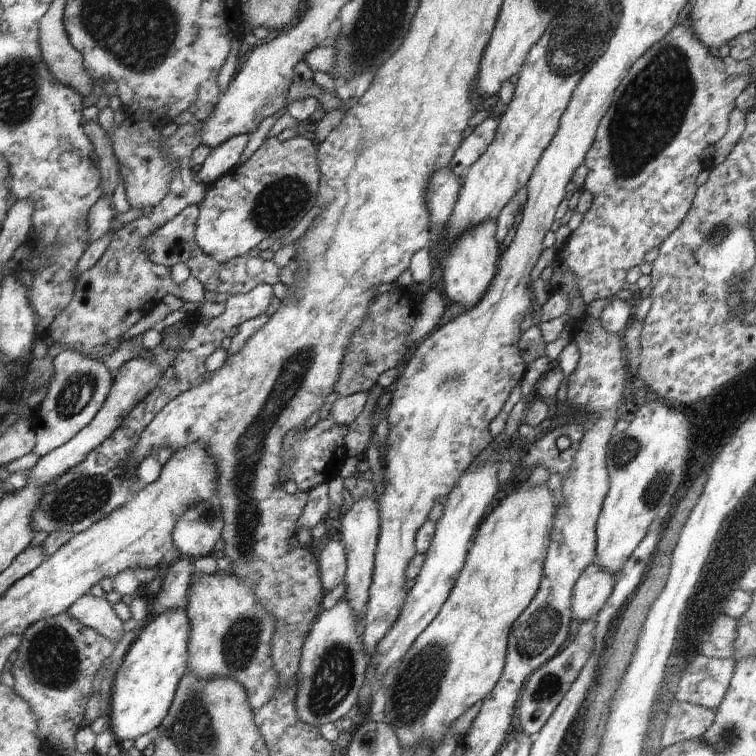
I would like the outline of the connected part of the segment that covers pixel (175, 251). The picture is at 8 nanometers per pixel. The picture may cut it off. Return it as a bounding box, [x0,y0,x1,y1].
[144,205,287,294]

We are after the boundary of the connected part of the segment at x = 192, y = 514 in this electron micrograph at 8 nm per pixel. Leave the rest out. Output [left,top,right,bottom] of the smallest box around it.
[172,497,222,557]

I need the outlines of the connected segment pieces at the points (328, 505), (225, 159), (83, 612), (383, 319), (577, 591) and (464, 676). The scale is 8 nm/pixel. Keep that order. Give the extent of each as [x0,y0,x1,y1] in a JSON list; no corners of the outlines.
[[296,483,334,532],[196,134,249,186],[66,594,125,646],[333,285,422,397],[570,562,615,623],[384,481,556,749]]

